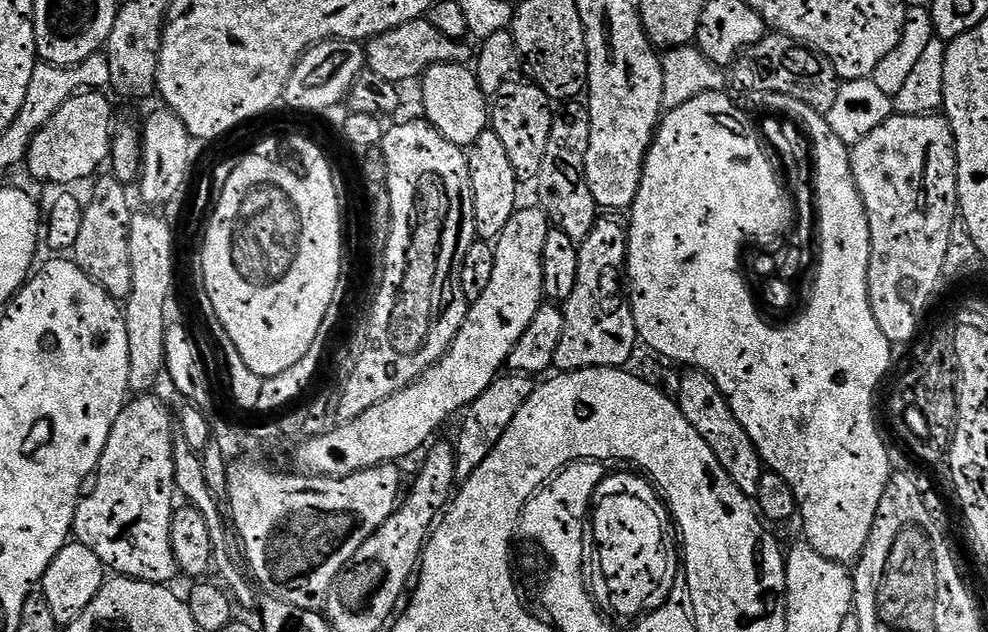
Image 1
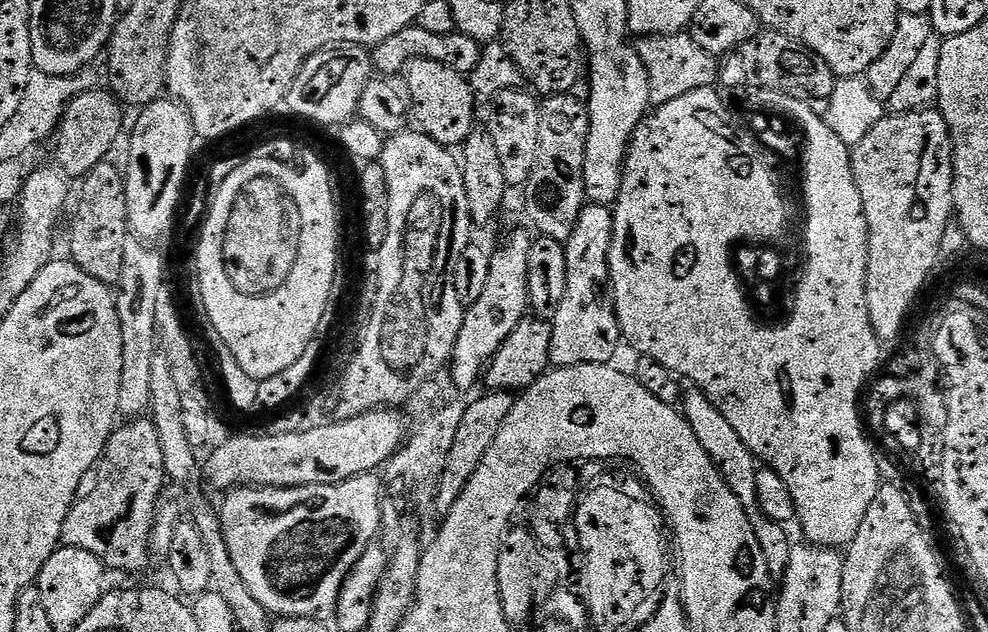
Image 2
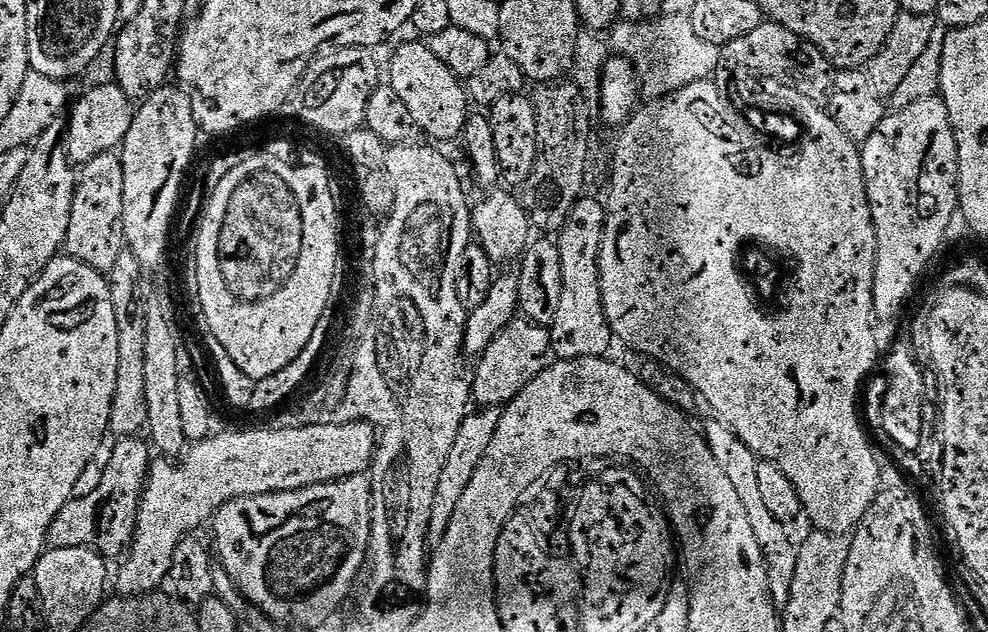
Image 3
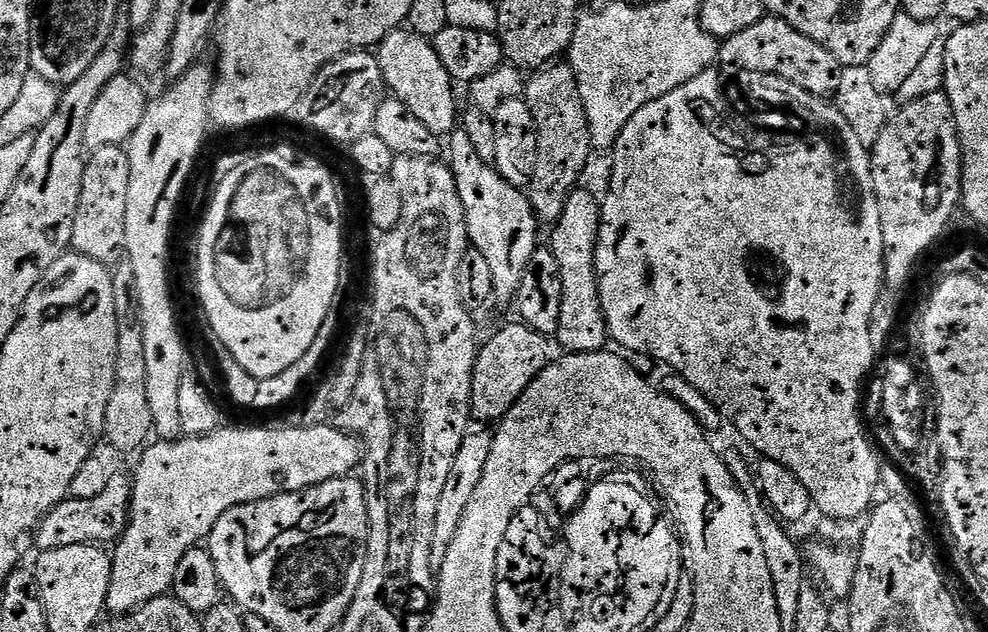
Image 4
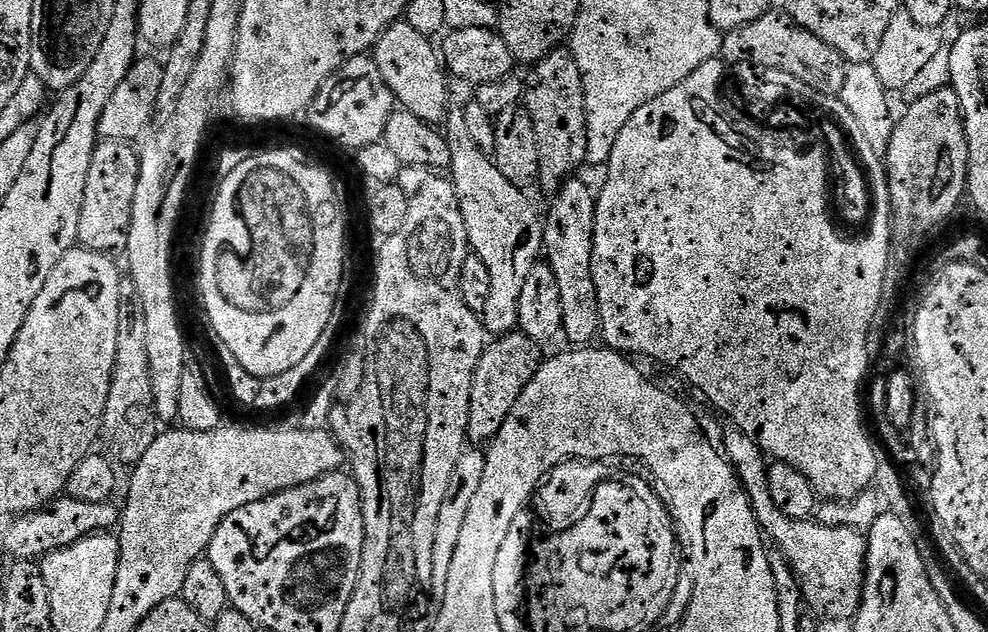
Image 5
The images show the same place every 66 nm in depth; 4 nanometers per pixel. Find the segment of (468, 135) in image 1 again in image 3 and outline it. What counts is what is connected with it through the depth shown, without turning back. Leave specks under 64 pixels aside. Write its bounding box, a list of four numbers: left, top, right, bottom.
[390,43,470,140]

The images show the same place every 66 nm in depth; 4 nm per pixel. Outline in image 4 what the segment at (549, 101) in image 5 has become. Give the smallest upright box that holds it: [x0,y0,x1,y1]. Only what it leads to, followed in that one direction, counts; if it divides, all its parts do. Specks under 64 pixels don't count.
[523,62,594,226]

